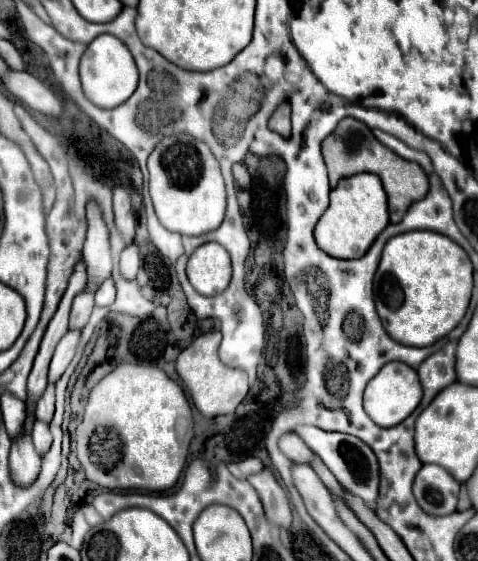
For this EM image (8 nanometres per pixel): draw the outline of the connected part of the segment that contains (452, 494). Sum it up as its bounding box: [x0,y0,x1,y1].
[413,464,459,516]

